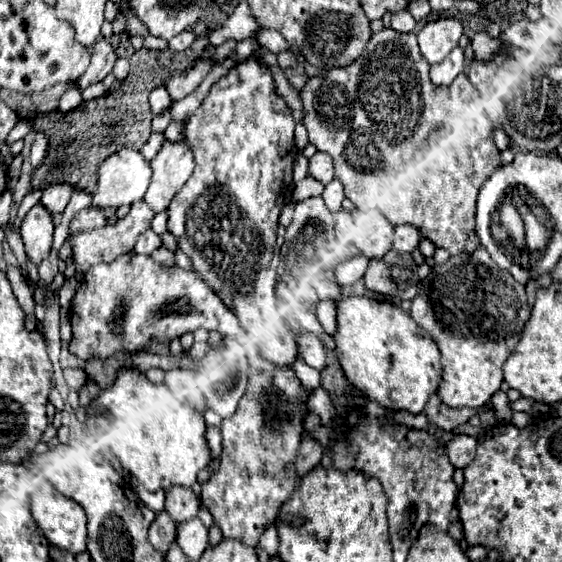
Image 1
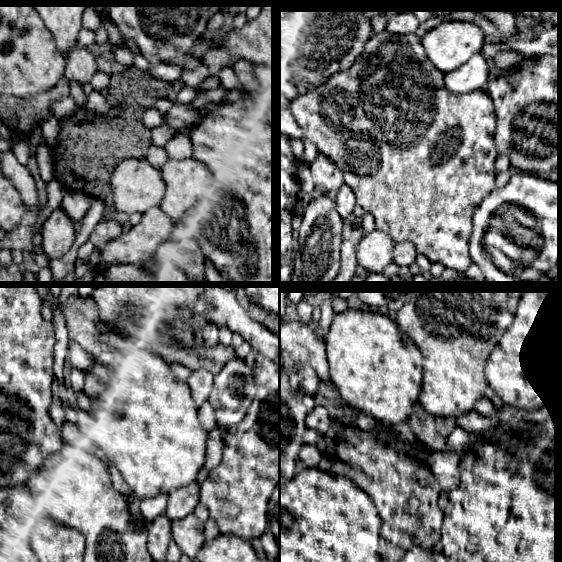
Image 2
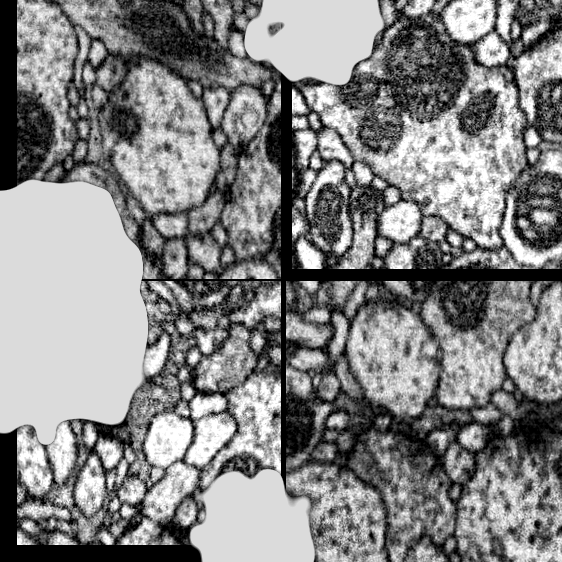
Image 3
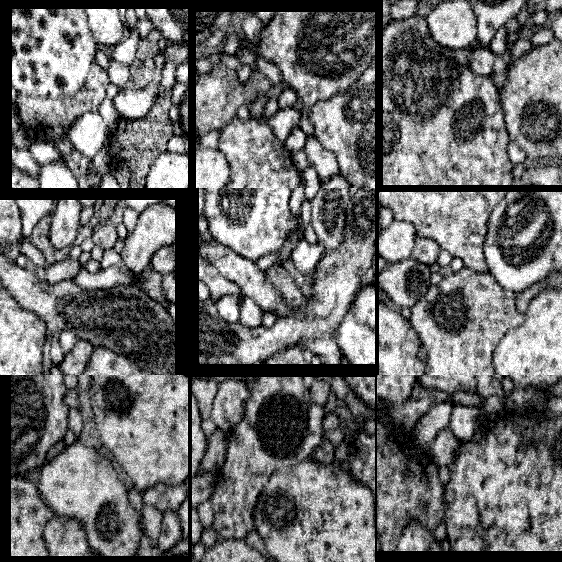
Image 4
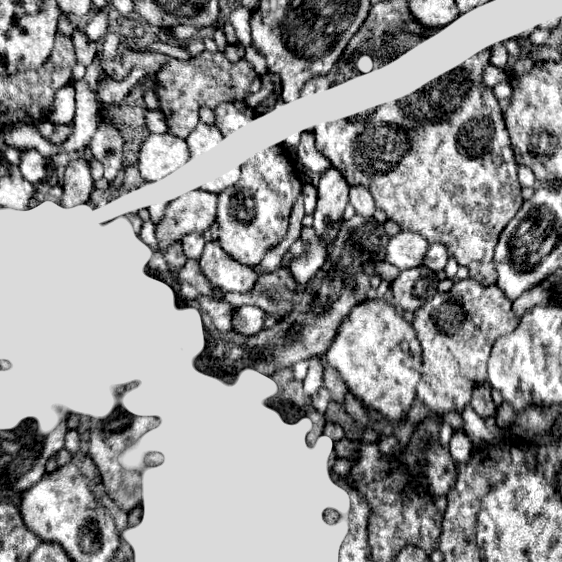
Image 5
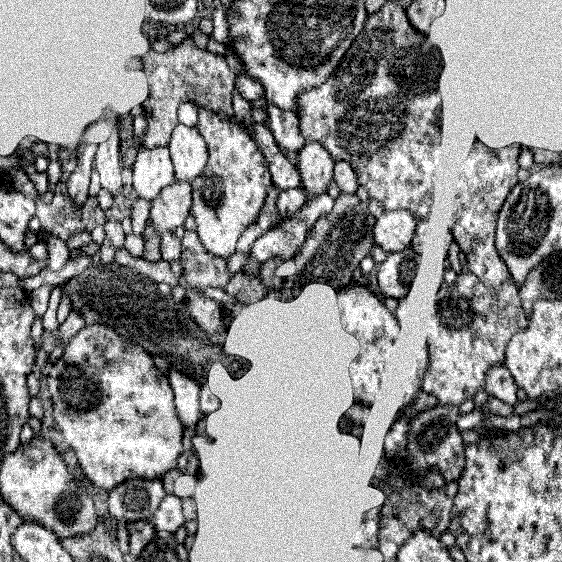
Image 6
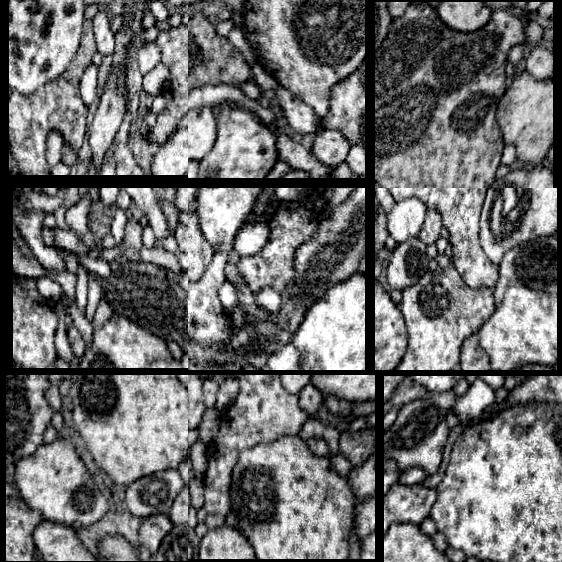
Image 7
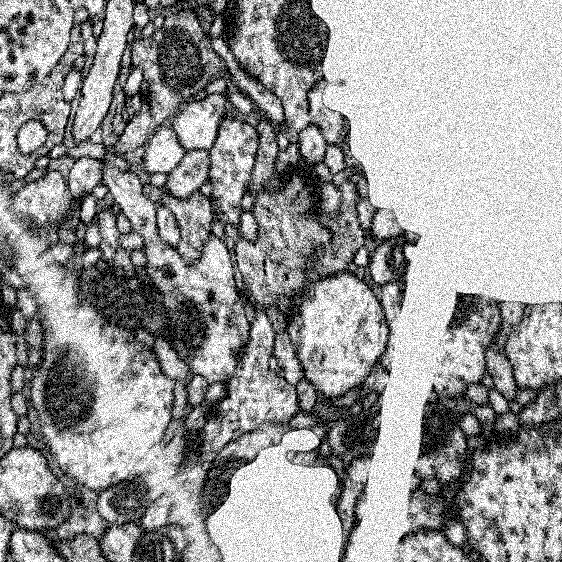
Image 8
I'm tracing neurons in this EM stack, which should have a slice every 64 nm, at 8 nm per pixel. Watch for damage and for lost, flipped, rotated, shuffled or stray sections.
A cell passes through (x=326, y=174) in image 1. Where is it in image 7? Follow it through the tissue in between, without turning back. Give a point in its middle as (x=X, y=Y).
(x=303, y=119)

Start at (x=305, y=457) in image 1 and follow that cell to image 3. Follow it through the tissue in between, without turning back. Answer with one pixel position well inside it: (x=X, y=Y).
(x=326, y=453)

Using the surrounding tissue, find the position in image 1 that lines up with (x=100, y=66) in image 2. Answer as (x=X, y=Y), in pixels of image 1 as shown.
(x=119, y=54)

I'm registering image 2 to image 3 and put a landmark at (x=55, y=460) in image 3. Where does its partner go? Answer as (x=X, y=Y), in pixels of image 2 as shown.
(x=24, y=208)

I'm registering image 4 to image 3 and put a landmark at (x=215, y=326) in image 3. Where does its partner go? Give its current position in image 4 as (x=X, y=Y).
(x=200, y=64)

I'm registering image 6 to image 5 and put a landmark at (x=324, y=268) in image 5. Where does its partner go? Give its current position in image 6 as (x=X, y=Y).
(x=305, y=257)

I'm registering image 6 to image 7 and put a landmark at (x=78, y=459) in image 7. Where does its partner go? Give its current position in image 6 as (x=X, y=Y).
(x=54, y=458)

